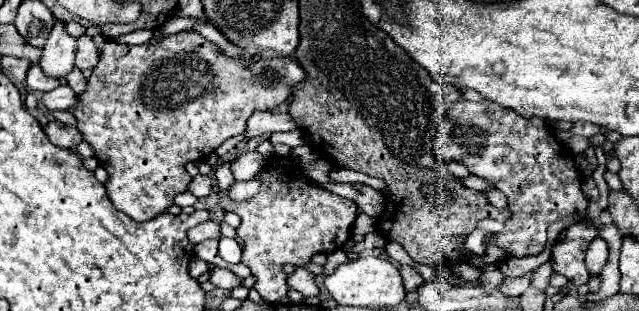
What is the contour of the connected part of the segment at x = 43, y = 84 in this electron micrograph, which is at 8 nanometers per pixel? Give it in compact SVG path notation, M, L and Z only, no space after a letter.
M31 66L29 72L27 72L27 78L25 78L25 84L33 90L33 92L49 92L53 88L57 88L61 82L59 80L53 80L53 78L47 78L39 66Z

